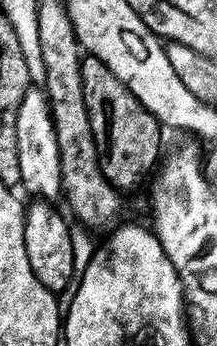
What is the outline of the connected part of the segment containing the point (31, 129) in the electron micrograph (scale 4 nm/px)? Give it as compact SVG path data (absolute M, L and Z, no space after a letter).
M29 85L28 91L22 96L22 104L18 104L18 120L16 121L18 136L18 172L19 185L40 200L56 200L62 194L62 156L58 152L58 136L52 123L52 109L48 106L48 96L39 85Z

